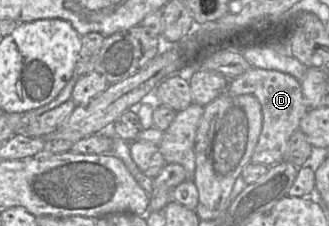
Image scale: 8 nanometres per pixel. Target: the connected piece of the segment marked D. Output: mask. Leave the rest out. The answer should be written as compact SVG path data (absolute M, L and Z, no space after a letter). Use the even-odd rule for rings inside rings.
M251 67L242 75L230 80L226 92L230 96L253 95L261 105L262 129L251 162L268 167L283 162L289 139L299 130L300 122L309 110L303 98L300 81L276 70Z

